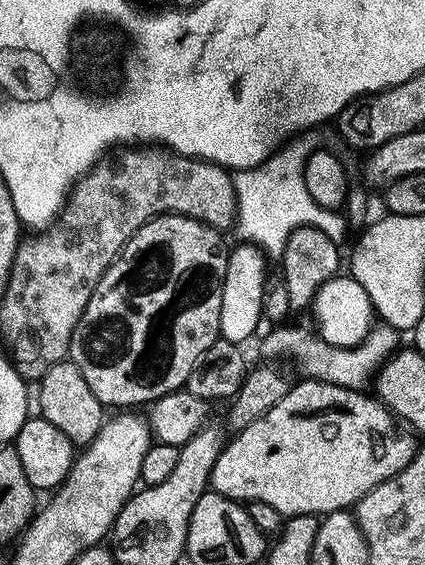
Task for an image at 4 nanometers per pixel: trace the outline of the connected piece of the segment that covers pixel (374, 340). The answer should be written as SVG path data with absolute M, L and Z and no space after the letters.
M387 324L377 325L365 336L358 346L335 347L324 349L322 340L309 334L302 328L286 328L287 326L275 327L262 342L262 352L268 360L280 360L280 357L294 356L302 368L305 377L317 381L327 381L336 386L348 389L363 389L364 384L373 379L375 373L386 363L399 347L399 333Z

